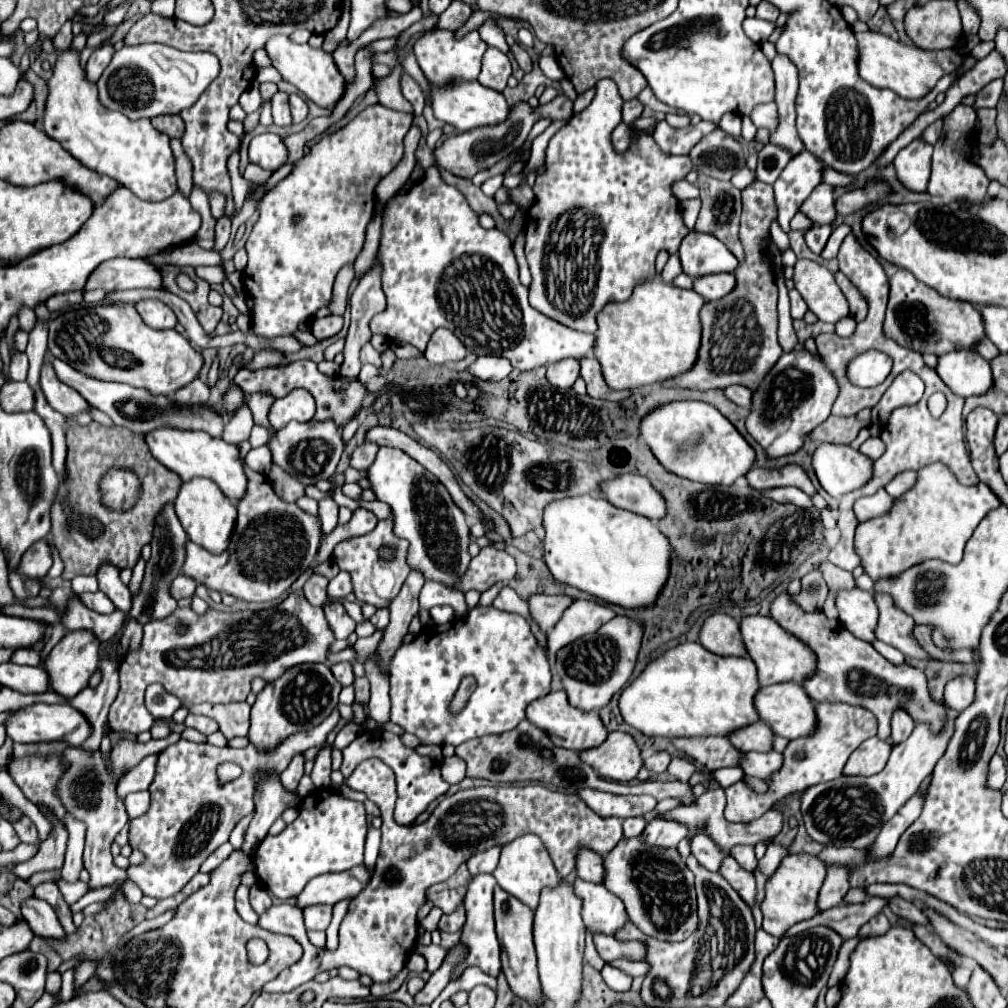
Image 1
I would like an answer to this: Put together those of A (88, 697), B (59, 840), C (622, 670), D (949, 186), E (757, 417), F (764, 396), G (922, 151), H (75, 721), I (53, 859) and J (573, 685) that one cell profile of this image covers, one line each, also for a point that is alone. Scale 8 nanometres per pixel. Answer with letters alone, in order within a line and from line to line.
A
B I
C J
D
E F
G
H

